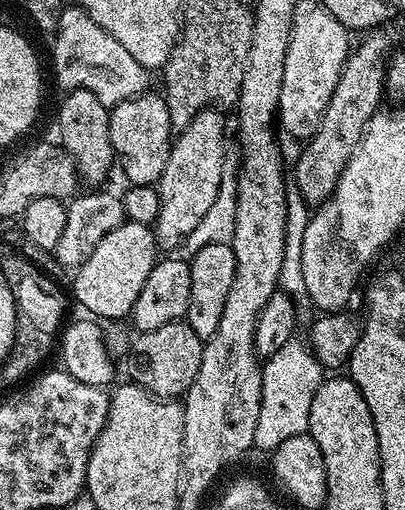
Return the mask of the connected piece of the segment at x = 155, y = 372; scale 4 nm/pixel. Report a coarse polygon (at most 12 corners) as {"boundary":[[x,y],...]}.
{"boundary":[[184,321],[142,331],[129,375],[159,399],[184,396],[204,342]]}

